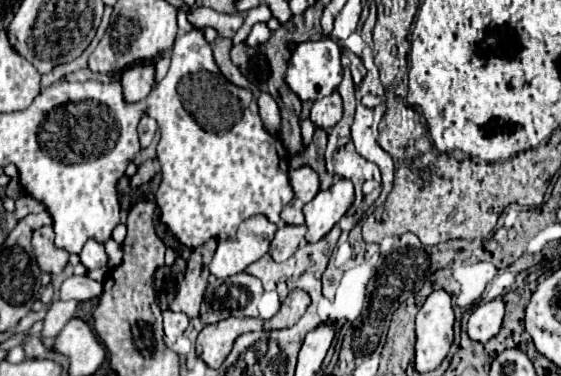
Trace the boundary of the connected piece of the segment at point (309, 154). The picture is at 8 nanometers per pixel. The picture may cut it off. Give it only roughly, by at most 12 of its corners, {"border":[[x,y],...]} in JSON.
{"border":[[316,128],[314,140],[290,160],[290,168],[310,166],[320,176],[320,190],[332,186],[324,166],[328,134]]}

